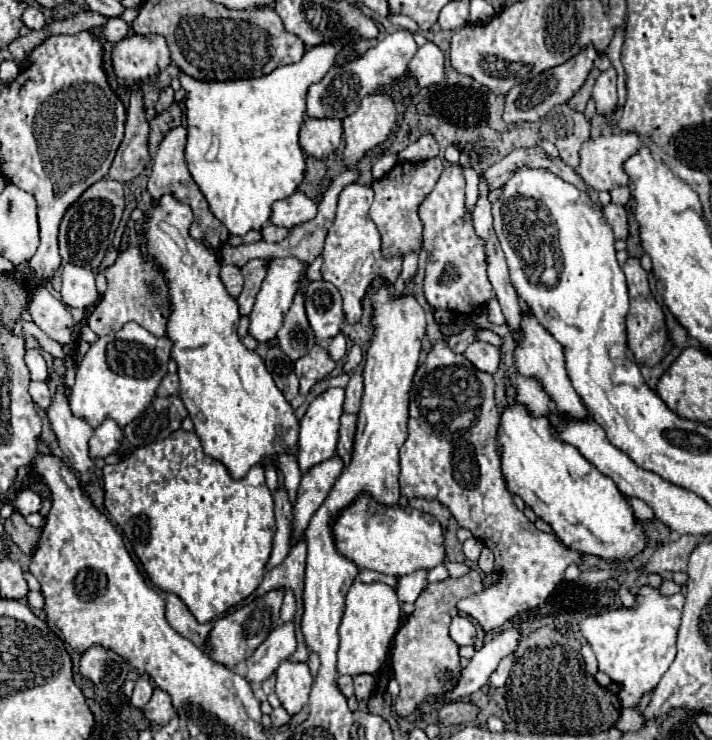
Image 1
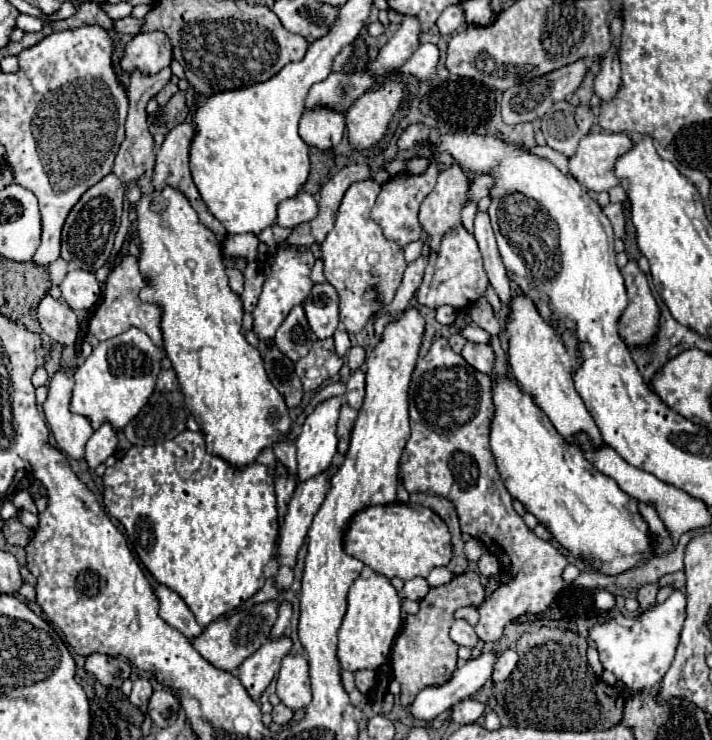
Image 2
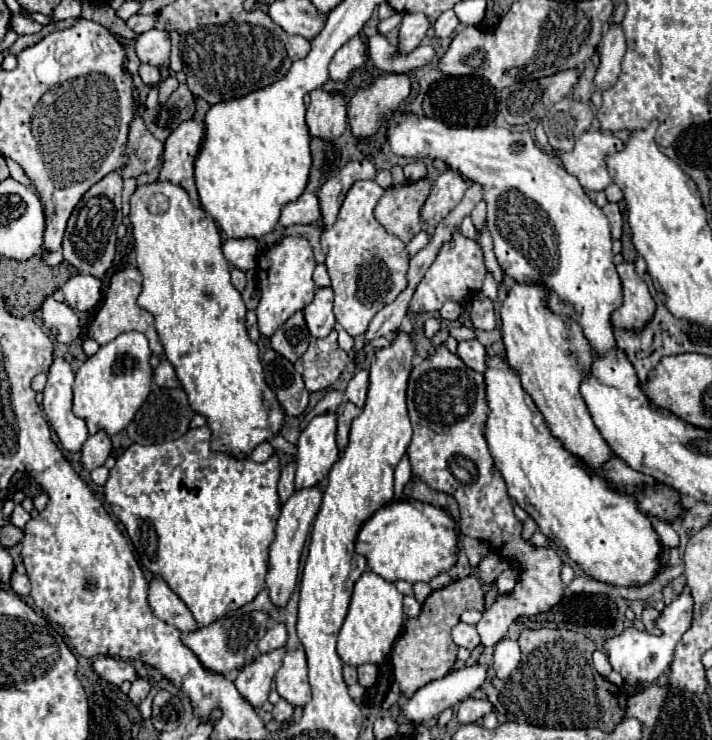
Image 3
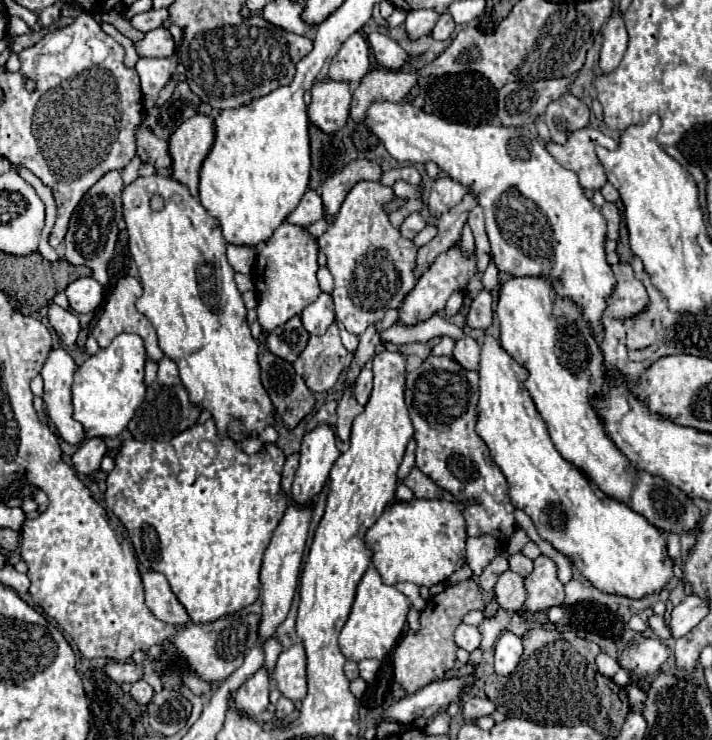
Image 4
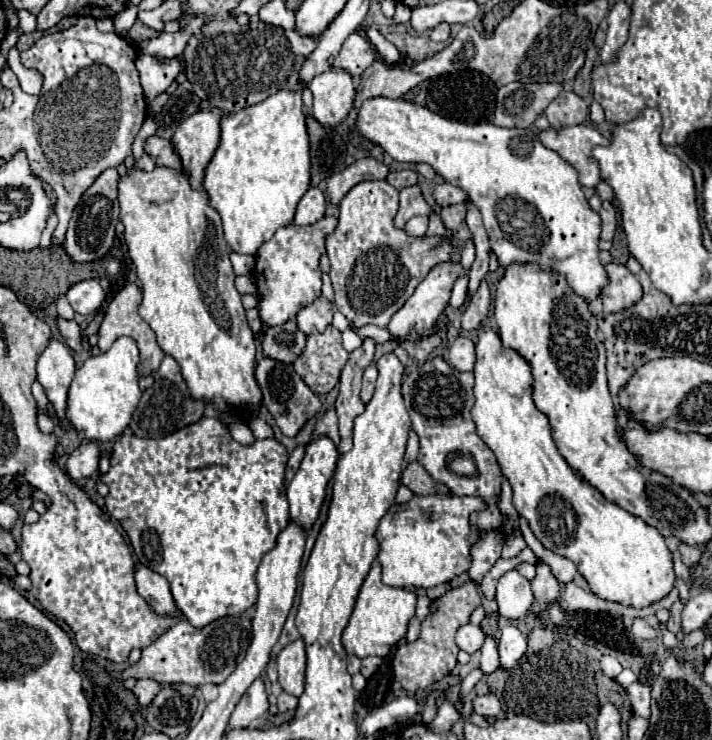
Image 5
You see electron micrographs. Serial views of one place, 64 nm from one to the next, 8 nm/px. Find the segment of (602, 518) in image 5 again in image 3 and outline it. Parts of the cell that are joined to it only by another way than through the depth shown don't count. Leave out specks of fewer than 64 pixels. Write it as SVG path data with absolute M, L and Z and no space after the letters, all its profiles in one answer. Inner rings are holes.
M490 356L486 360L488 368L484 372L486 378L486 400L490 406L490 416L486 420L486 440L490 454L494 458L496 468L500 470L510 498L516 500L538 524L542 534L546 534L558 548L566 550L566 554L580 564L586 576L618 584L618 586L640 586L660 570L660 538L654 532L648 516L638 510L636 498L620 492L612 486L610 480L596 474L584 460L570 454L556 436L552 436L542 412L536 408L534 400L522 390L518 382L518 374L510 370L508 362L500 356Z

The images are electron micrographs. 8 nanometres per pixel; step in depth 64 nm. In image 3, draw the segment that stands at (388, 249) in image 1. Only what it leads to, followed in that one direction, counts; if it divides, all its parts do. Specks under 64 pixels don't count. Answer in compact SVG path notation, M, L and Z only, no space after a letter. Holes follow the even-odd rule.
M422 178L406 182L404 186L386 188L384 196L374 208L376 220L386 232L398 236L402 242L410 242L420 232L420 208L432 190L432 180Z

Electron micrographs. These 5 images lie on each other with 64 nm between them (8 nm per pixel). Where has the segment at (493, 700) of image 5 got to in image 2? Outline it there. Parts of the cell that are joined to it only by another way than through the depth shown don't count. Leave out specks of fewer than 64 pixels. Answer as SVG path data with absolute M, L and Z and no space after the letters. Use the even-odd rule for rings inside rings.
M462 700L450 708L450 720L456 724L472 724L484 714L484 704L476 700Z

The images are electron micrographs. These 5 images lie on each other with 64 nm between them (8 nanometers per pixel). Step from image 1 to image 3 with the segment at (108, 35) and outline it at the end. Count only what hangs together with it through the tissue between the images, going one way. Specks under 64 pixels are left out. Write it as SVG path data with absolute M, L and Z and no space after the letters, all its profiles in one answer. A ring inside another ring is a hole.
M134 14L126 20L128 28L132 28L136 34L142 34L142 32L148 32L152 26L154 26L154 14L152 16L142 16L142 14Z

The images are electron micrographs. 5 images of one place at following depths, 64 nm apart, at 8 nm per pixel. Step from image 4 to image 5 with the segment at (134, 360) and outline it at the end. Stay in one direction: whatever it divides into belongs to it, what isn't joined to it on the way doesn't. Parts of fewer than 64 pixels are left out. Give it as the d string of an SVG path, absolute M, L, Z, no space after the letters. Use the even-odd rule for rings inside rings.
M120 336L108 352L90 356L82 368L76 370L68 392L68 420L84 440L108 442L120 436L140 402L142 390L138 386L138 362L140 350L134 338Z

